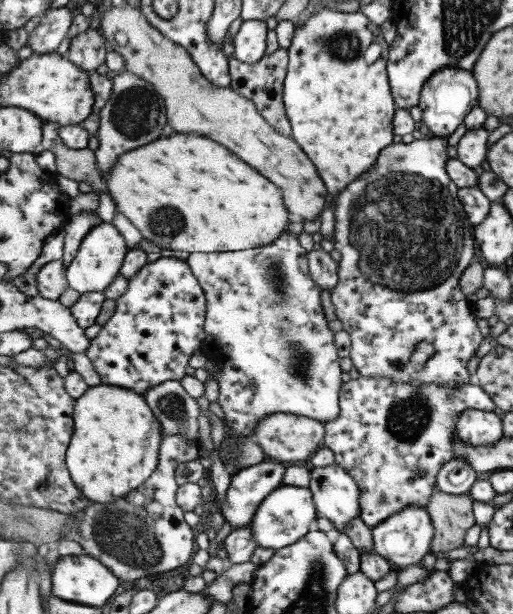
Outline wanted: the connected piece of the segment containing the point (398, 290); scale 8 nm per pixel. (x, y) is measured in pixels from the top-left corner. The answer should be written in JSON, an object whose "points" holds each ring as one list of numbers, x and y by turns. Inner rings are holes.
{"points":[[433,136,430,139,422,137,410,144,393,143,392,146,384,148,384,152,380,154,380,164,376,164,376,168,372,168,372,172,366,172,360,180,348,185,336,200,336,237,334,244,342,258,339,261,339,283,330,290,330,293,332,293,332,301,336,305,338,320,342,322,343,330,351,337,349,358,356,370,368,378,392,378,393,381,414,384,415,386,440,384,449,388,458,388,475,381,474,375,470,375,470,372,468,372,468,362,480,350,480,346,484,342,484,334,480,332,478,322,476,322,475,304,466,298,460,284,462,274,474,262,474,256,476,256,474,223,470,222,463,202,460,202,460,198,458,198,458,185,452,181,447,172,447,163,450,157,448,157,448,142,446,142,446,139,447,137],[426,341,433,345,435,352,429,357,430,359,423,365,422,369,416,370,412,366,412,354,418,350,420,342]]}

